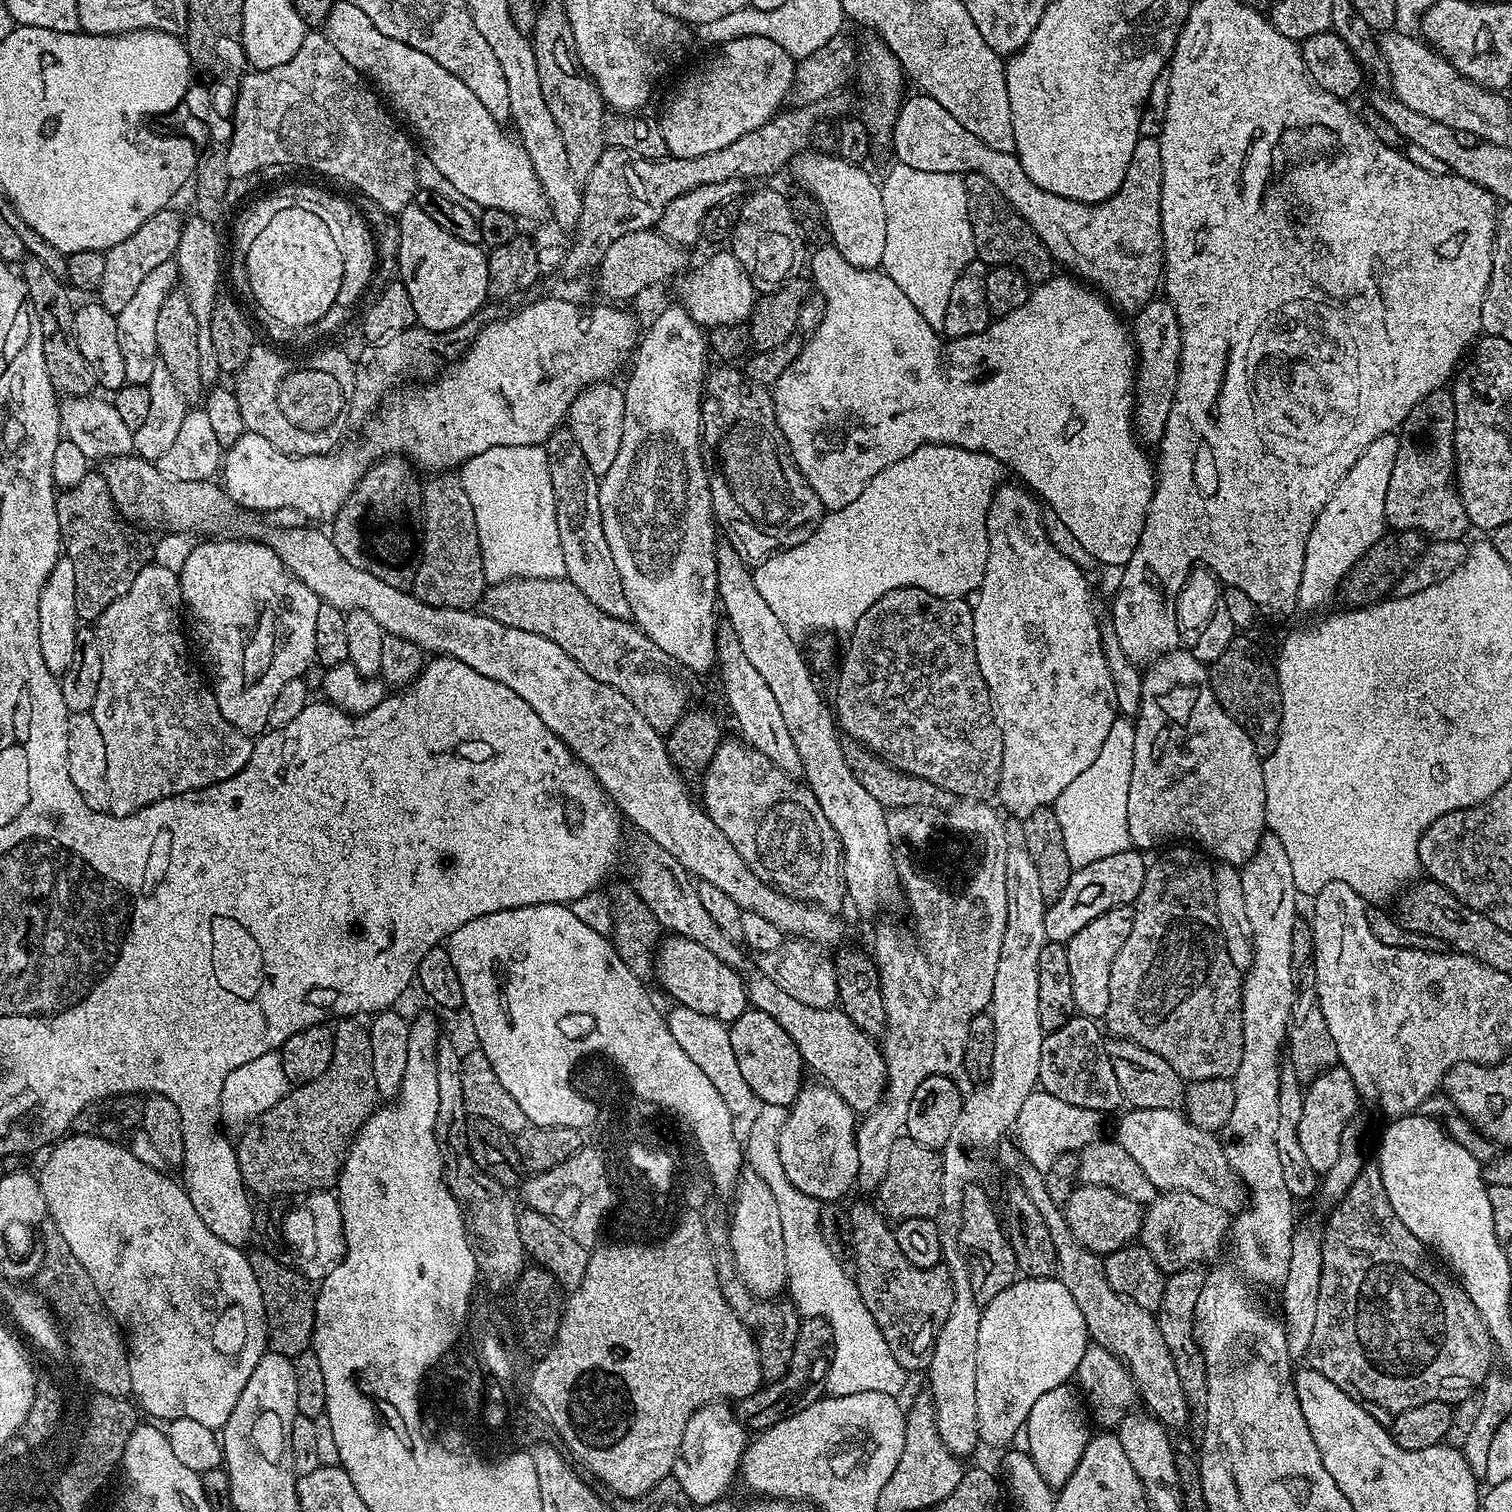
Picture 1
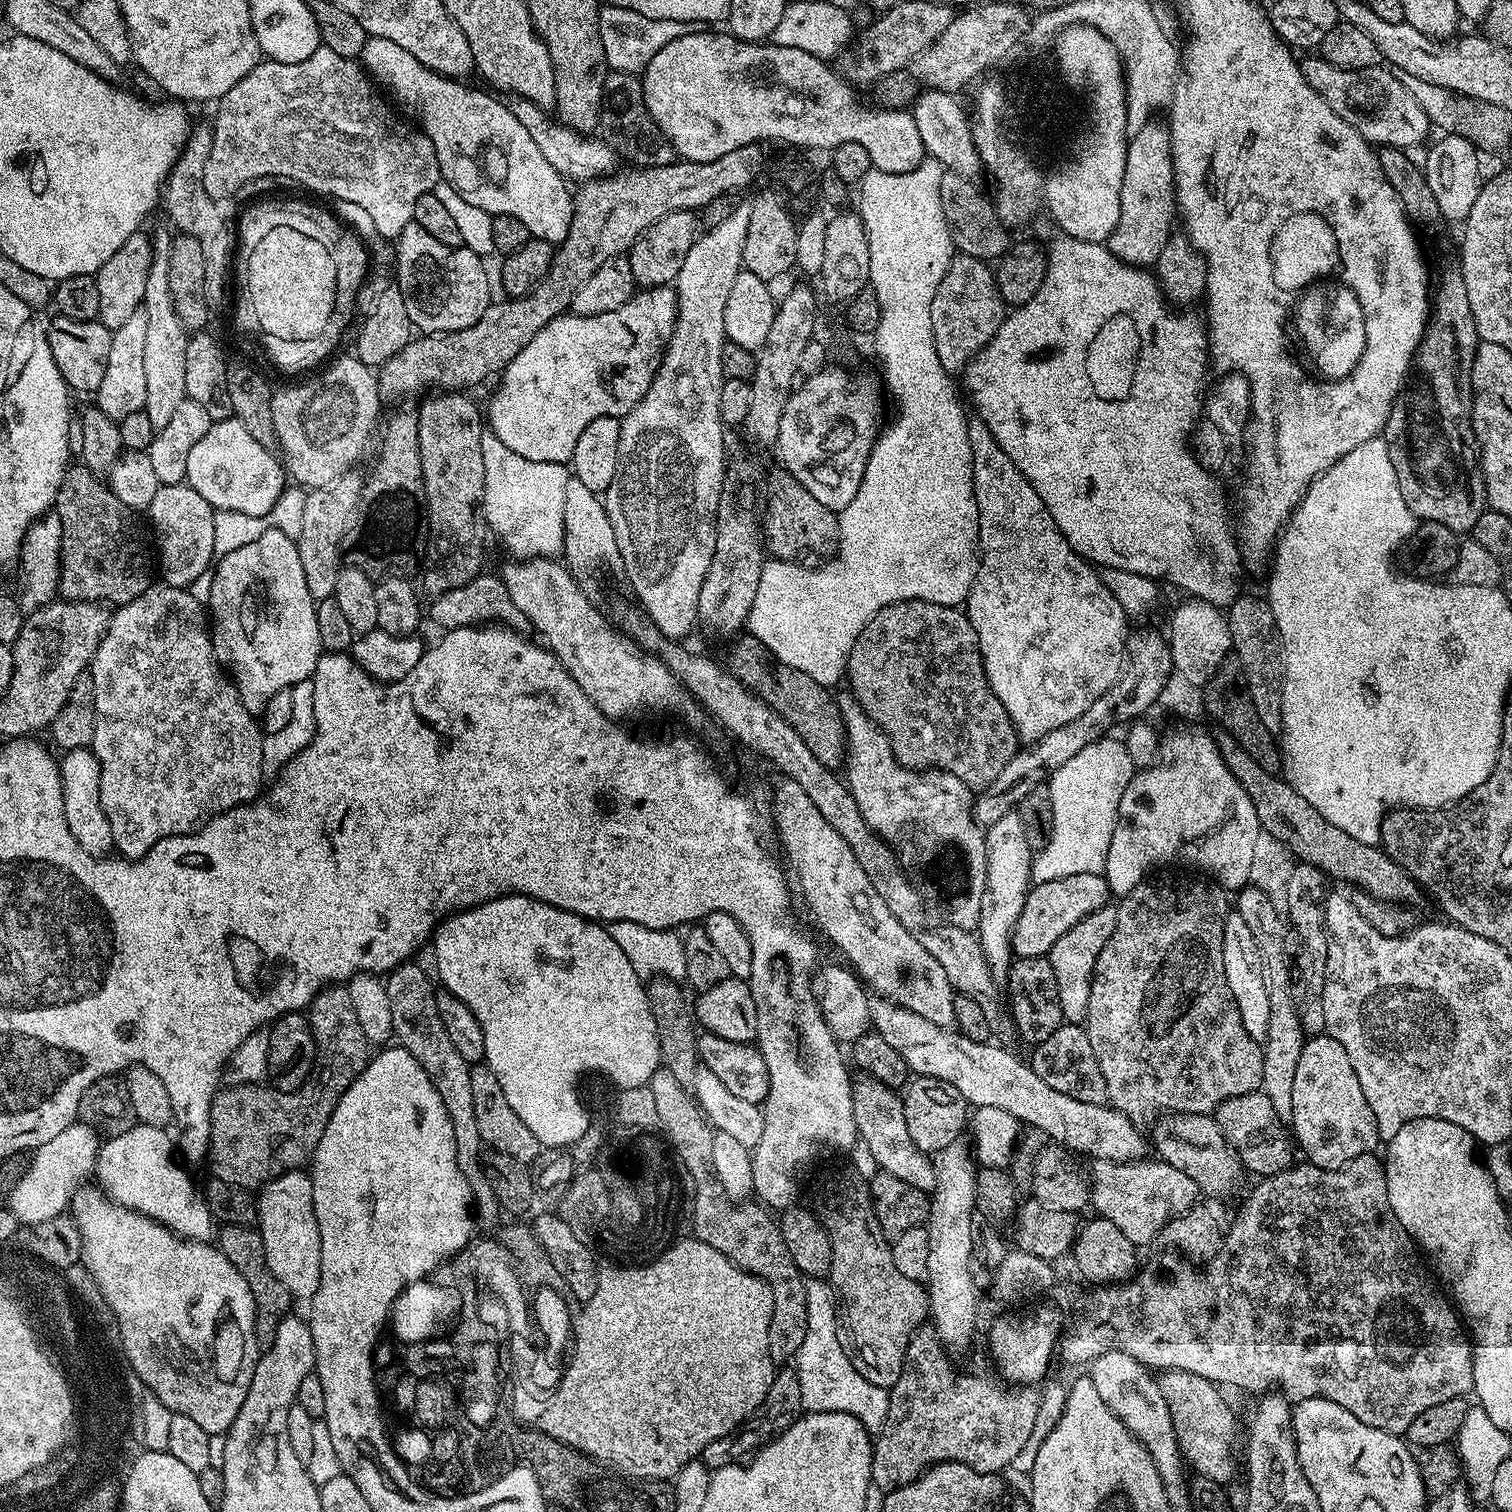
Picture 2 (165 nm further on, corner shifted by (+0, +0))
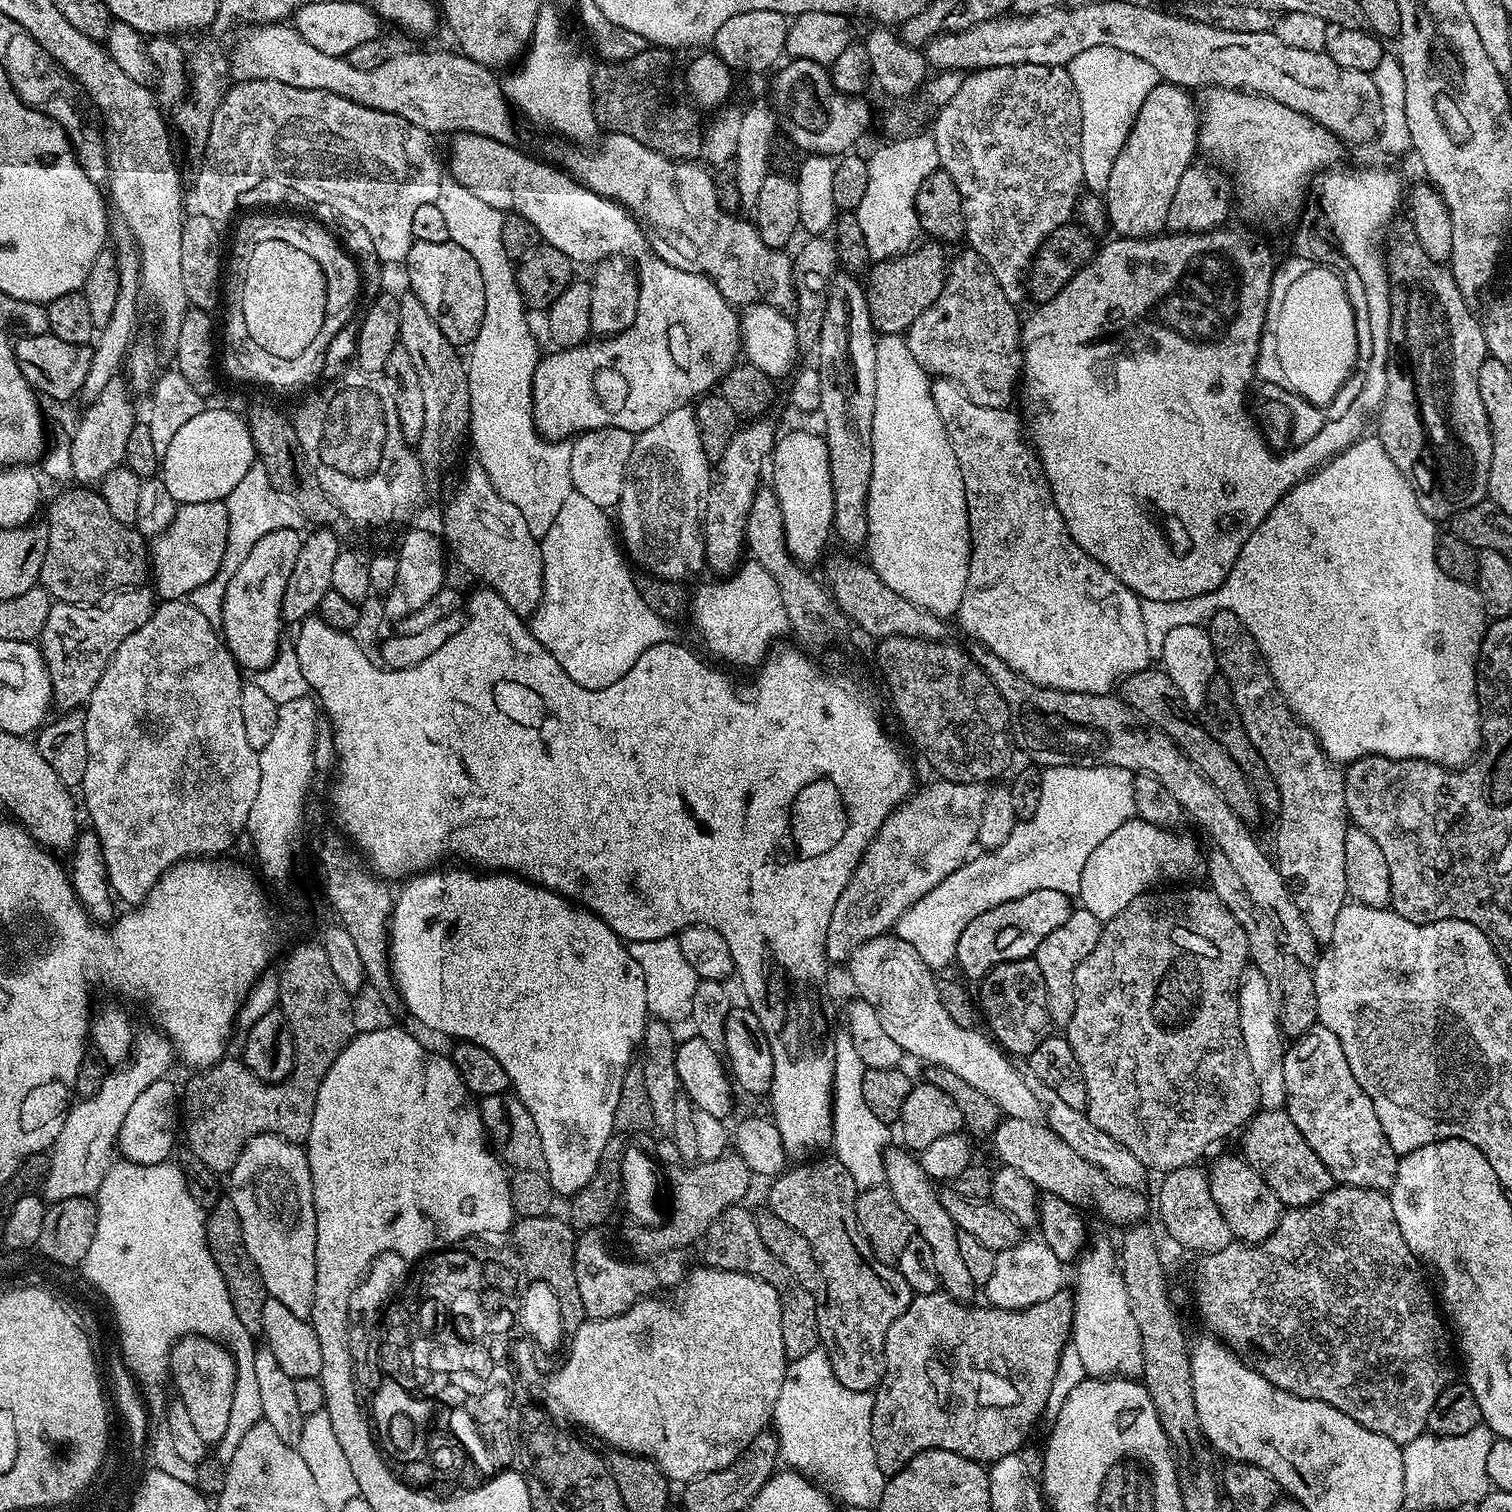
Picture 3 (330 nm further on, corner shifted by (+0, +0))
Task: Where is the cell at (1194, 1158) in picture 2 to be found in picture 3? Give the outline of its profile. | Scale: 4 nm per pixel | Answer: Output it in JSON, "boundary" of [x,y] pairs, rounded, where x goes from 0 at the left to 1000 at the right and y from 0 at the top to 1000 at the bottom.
{"boundary":[[[822,764],[810,765],[802,772],[798,773],[800,790],[811,806],[811,811],[818,821],[823,823],[835,823],[845,811],[848,804],[847,794],[837,784],[837,782],[823,768]]]}

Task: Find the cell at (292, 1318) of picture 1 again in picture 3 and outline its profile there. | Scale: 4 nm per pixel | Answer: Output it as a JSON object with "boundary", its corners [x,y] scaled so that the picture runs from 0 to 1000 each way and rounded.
{"boundary":[[[146,792],[137,800],[135,810],[136,811],[136,821],[144,840],[147,840],[148,847],[152,856],[152,861],[155,868],[163,880],[169,885],[175,878],[175,864],[179,859],[176,851],[173,848],[173,843],[171,843],[171,837],[163,829],[160,821],[160,811],[157,808],[157,800],[155,800],[153,794]]]}

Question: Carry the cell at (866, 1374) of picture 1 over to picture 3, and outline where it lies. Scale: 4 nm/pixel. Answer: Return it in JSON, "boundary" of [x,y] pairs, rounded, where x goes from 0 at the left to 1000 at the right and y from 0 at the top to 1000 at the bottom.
{"boundary":[[[544,891],[530,896],[530,898],[521,903],[511,936],[516,954],[515,965],[521,968],[519,969],[522,972],[528,972],[535,979],[544,983],[548,990],[556,991],[558,995],[569,992],[570,997],[579,998],[586,977],[583,970],[581,970],[581,964],[578,964],[577,933],[577,921],[560,919],[560,917],[554,914]]]}

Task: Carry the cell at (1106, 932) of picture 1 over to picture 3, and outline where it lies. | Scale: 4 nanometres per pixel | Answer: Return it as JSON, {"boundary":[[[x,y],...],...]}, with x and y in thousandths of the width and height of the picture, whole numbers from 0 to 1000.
{"boundary":[[[712,599],[710,600],[708,607],[705,607],[705,610],[700,612],[700,615],[692,618],[692,620],[689,620],[689,623],[685,626],[684,634],[687,642],[689,642],[689,647],[692,649],[692,663],[694,673],[699,681],[706,681],[708,673],[710,673],[710,644],[716,634],[718,634],[718,631],[724,628],[728,613],[729,610],[724,607],[721,602]]]}

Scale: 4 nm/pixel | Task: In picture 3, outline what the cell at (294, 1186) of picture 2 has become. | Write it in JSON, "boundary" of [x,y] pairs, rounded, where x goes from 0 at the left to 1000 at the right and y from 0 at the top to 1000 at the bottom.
{"boundary":[[[173,749],[161,756],[149,780],[149,791],[157,800],[161,826],[171,837],[178,858],[204,873],[208,864],[209,804],[203,761],[198,756]]]}

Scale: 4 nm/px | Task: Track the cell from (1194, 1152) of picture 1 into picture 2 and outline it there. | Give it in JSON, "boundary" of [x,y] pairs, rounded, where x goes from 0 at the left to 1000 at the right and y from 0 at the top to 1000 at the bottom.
{"boundary":[[[587,660],[577,661],[575,671],[578,682],[583,687],[586,687],[586,689],[589,689],[589,692],[591,692],[594,697],[597,697],[597,700],[606,712],[623,713],[623,716],[628,716],[628,718],[632,719],[634,724],[636,724],[636,726],[639,726],[641,731],[646,733],[660,731],[660,734],[665,734],[665,737],[671,737],[671,739],[679,745],[681,743],[681,745],[691,749],[694,755],[701,757],[709,763],[715,762],[722,767],[736,767],[738,769],[747,769],[757,767],[757,751],[754,749],[756,748],[749,743],[747,739],[732,729],[722,731],[720,729],[714,729],[712,726],[700,723],[684,709],[682,703],[677,702],[677,704],[671,696],[661,693],[659,689],[652,690],[644,689],[637,685],[632,679],[624,680],[618,676],[614,676],[612,673],[610,673],[610,671],[604,671],[601,667],[596,667]]]}

